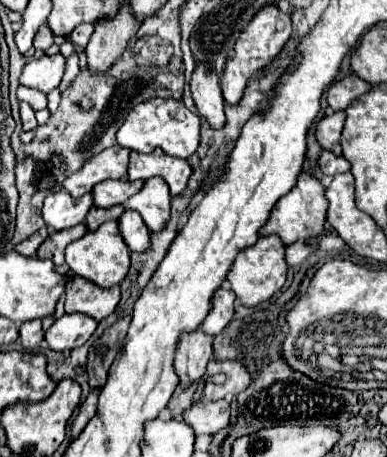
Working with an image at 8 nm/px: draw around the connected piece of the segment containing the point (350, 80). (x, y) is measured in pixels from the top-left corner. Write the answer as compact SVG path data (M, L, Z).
M349 75L337 83L333 83L327 91L327 103L335 111L345 111L355 99L365 95L371 89L369 83L359 79L357 75Z

